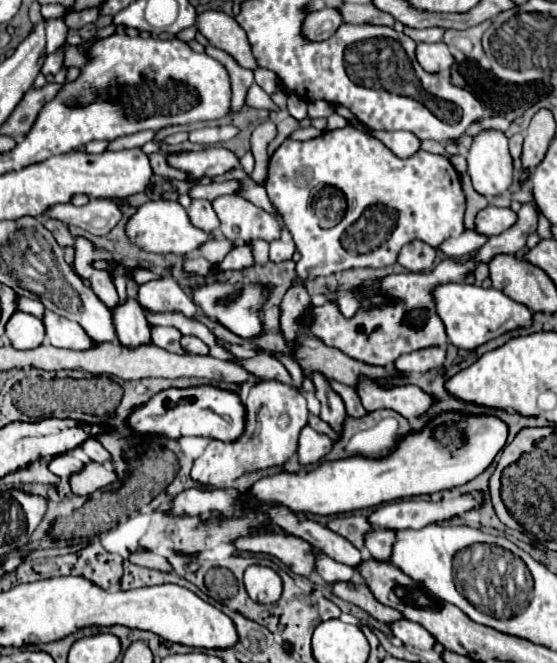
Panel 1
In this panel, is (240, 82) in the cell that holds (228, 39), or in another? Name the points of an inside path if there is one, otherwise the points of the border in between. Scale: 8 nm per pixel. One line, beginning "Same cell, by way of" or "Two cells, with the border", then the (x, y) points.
Two cells, with the border (210, 43), (215, 48), (230, 54), (239, 66), (253, 71)

